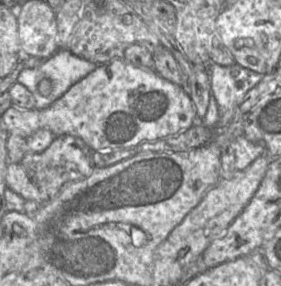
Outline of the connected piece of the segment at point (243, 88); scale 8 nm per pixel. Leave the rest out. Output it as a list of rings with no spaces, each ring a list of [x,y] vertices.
[[[211,63],[208,66],[208,72],[211,81],[211,98],[202,124],[213,128],[218,123],[218,126],[224,127],[233,119],[236,112],[239,111],[239,106],[247,92],[258,84],[264,75],[238,64],[222,66]]]

